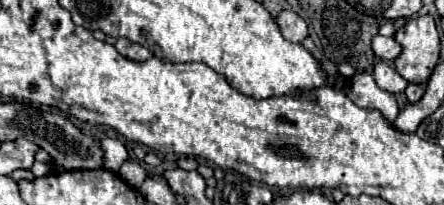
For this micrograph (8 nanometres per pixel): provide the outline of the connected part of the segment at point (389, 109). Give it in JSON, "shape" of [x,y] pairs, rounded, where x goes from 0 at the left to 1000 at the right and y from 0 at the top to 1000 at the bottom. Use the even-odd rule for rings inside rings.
{"shape":[[[804,351],[795,380],[786,380],[777,410],[777,449],[809,527],[854,537],[876,595],[885,595],[899,556],[890,468],[858,439],[831,351]]]}

